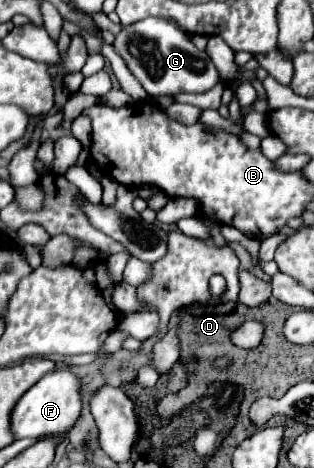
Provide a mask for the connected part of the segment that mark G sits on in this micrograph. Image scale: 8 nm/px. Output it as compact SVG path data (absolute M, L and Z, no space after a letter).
M145 18L135 24L123 26L113 42L115 52L125 60L131 74L141 82L145 92L153 98L173 96L179 92L207 92L219 82L219 72L211 58L197 50L191 38L165 18Z

